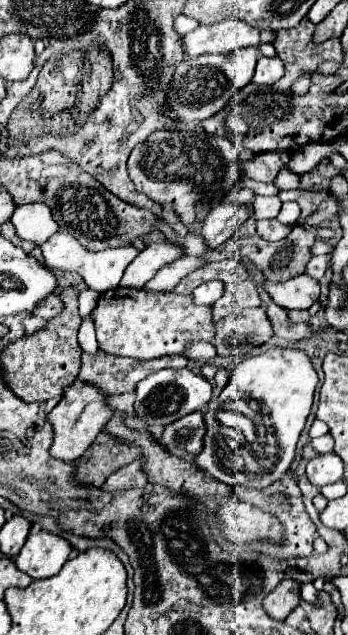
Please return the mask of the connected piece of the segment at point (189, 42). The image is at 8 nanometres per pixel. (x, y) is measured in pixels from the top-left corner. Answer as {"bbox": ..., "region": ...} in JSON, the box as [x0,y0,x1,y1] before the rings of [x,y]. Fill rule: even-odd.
{"bbox":[184,19,260,57],"region":[[[224,19],[212,25],[200,25],[184,37],[186,55],[198,57],[206,53],[228,53],[248,45],[260,45],[260,33],[240,19]]]}

